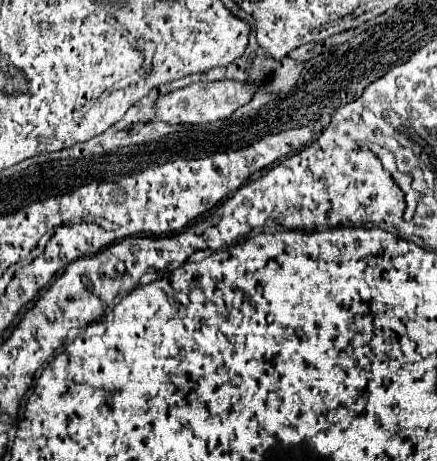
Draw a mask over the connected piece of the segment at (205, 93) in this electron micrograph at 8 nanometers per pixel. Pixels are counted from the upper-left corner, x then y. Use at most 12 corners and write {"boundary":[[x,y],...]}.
{"boundary":[[190,83],[160,95],[156,117],[168,125],[228,119],[254,85]]}

